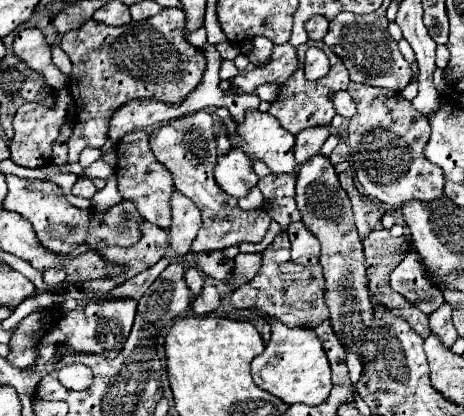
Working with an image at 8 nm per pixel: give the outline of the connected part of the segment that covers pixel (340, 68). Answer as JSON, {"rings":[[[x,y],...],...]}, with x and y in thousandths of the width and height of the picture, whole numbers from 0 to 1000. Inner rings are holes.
{"rings":[[[666,96],[666,101],[649,106],[649,111],[640,111],[640,135],[644,135],[644,163],[640,163],[640,173],[601,212],[601,231],[597,231],[593,245],[584,245],[584,260],[580,260],[580,274],[588,274],[588,279],[606,293],[606,303],[610,303],[614,313],[623,313],[627,322],[640,322],[640,317],[649,317],[653,308],[666,308],[666,303],[709,298],[709,293],[718,288],[718,279],[722,279],[718,226],[731,221],[731,216],[748,216],[748,207],[752,207],[752,173],[748,173],[748,163],[744,163],[739,144],[735,144],[700,101]],[[670,111],[692,115],[692,120],[705,130],[705,139],[713,144],[713,168],[705,173],[705,183],[696,183],[692,192],[679,192],[679,197],[662,192],[657,178],[653,178],[657,125],[662,125],[662,115],[670,115]]]}

